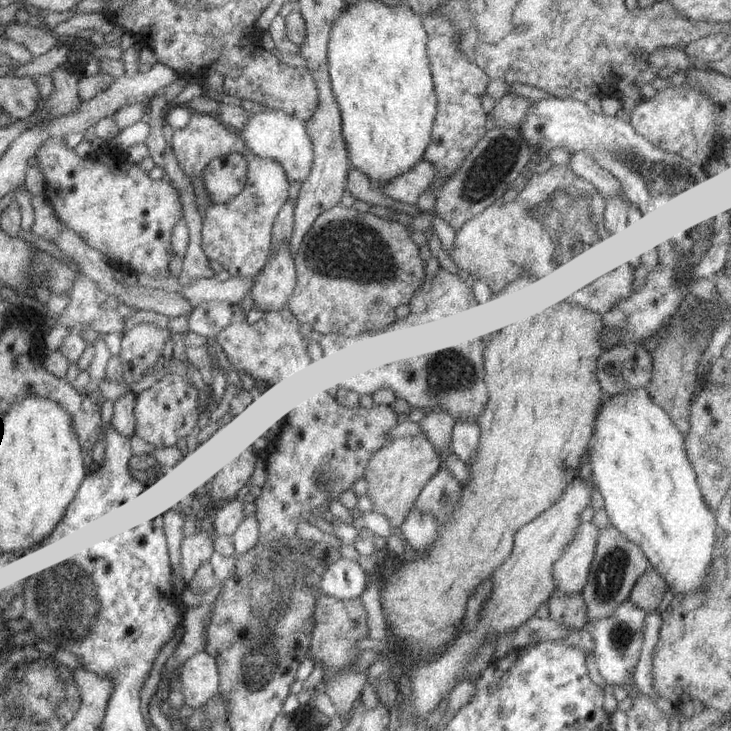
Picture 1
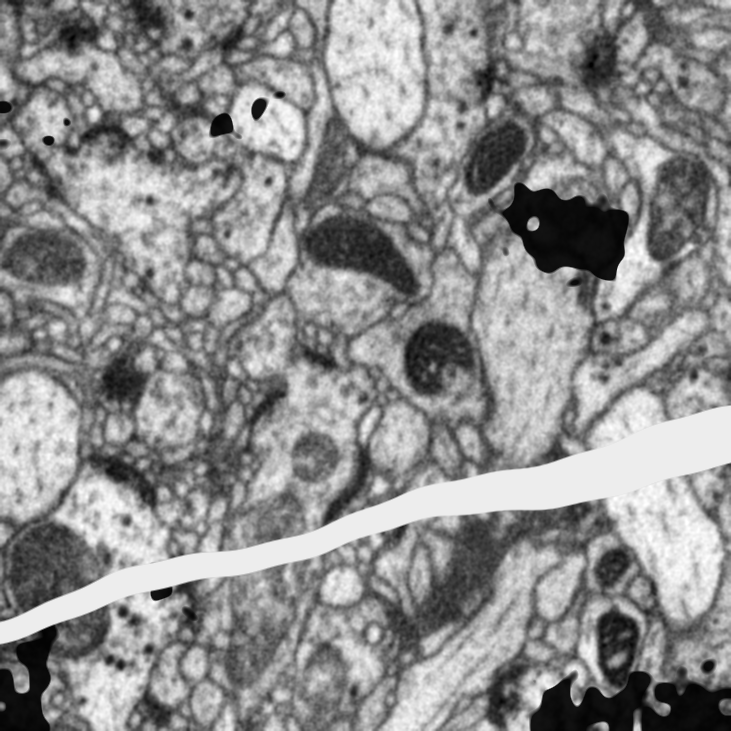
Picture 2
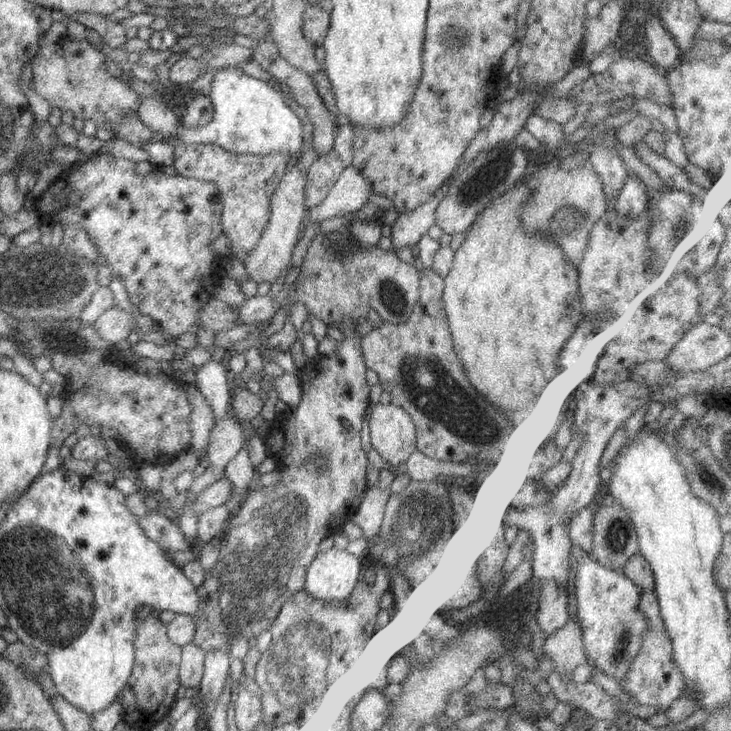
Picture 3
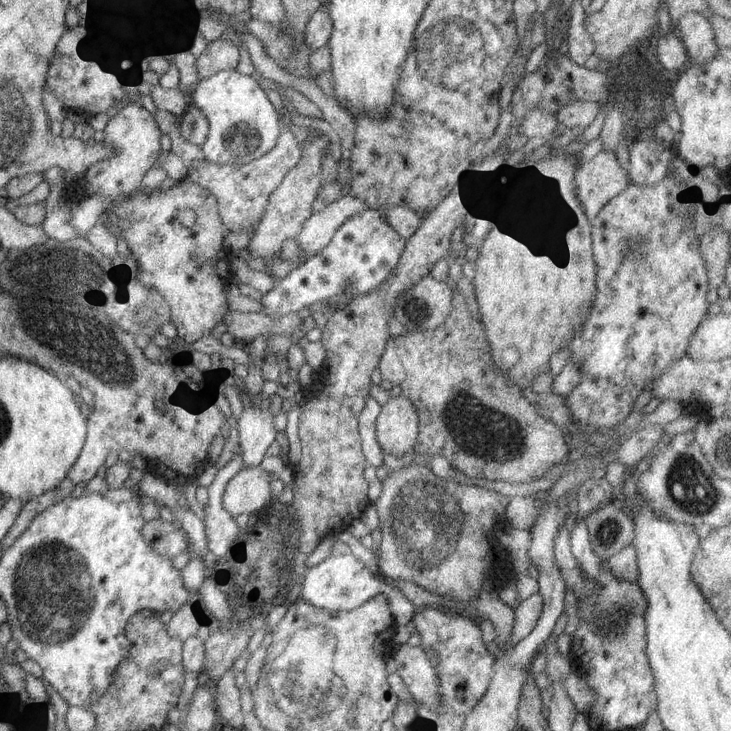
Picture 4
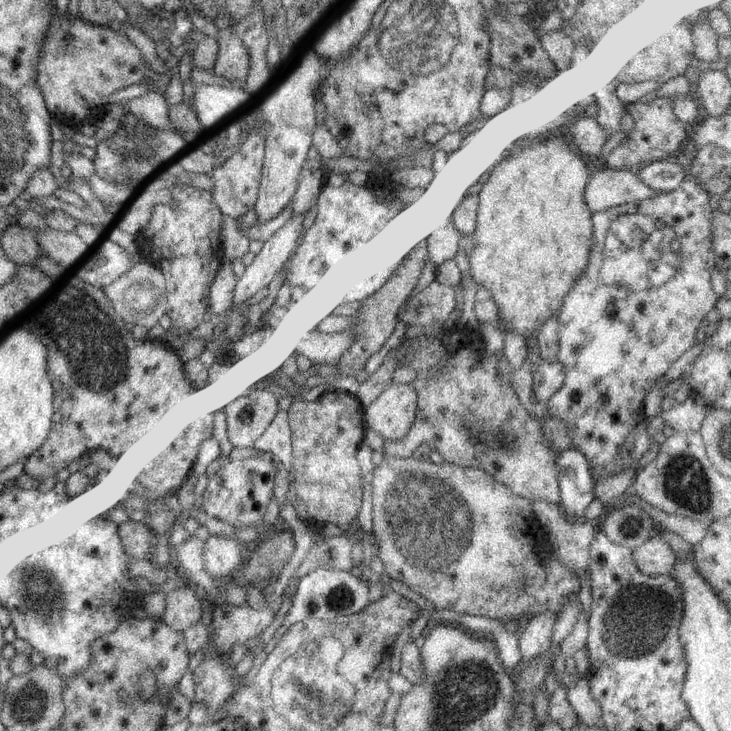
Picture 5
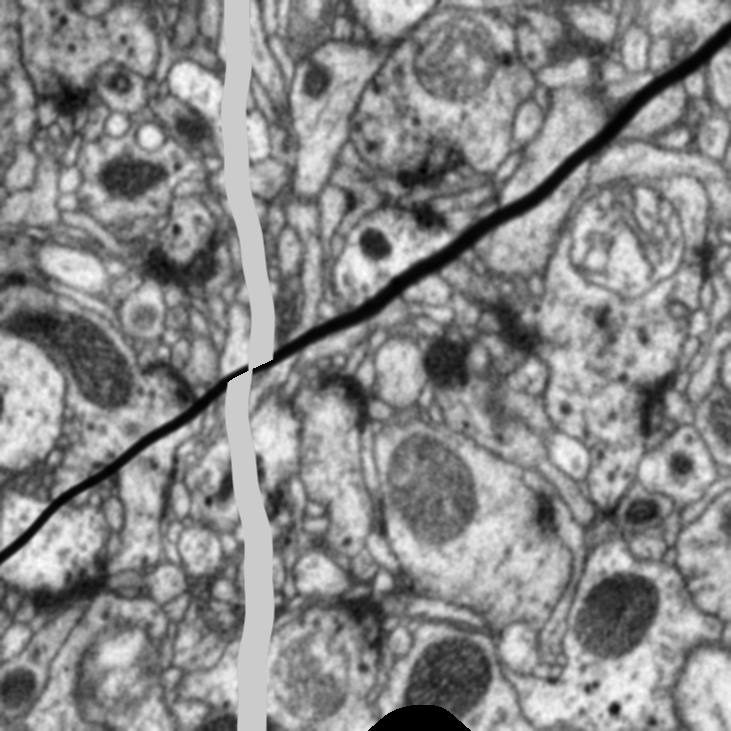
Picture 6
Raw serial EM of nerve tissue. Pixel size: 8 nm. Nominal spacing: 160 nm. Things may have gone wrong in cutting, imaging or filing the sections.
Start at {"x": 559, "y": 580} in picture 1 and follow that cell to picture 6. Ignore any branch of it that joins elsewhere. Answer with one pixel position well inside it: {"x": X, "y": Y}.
{"x": 519, "y": 649}

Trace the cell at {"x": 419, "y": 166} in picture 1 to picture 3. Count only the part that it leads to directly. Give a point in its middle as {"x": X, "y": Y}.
{"x": 351, "y": 194}

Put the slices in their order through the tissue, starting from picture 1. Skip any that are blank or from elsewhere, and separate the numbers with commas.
1, 2, 3, 4, 5, 6

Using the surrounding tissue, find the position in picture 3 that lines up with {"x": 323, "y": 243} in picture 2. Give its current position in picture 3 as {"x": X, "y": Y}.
{"x": 318, "y": 253}

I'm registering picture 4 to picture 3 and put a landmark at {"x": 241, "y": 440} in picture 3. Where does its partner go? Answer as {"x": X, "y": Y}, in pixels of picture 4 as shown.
{"x": 247, "y": 445}

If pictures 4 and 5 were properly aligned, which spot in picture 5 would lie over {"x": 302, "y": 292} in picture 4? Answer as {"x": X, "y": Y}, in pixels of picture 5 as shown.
{"x": 287, "y": 282}

